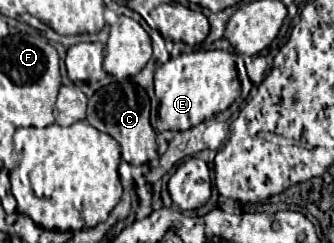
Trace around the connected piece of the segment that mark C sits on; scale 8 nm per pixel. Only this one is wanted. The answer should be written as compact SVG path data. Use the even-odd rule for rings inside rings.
M132 81L126 83L110 83L102 89L98 89L90 99L88 99L88 117L86 121L96 127L102 133L108 133L114 137L120 147L122 147L122 157L130 165L144 165L152 157L158 157L156 153L156 133L150 125L150 101L144 89L134 85Z

